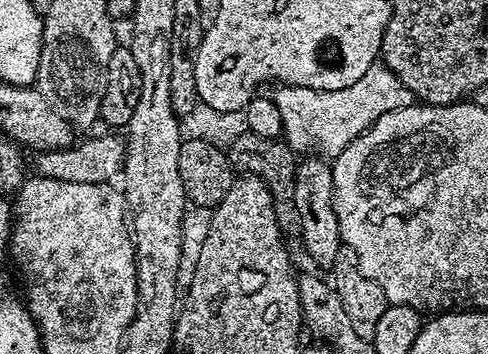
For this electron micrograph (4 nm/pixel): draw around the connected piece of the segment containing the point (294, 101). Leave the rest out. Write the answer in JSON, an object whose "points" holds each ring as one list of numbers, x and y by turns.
{"points":[[376,63,356,83,348,87,340,87,340,91,324,91,316,89,307,92,305,89,294,89,290,105,294,113,306,124,308,132,314,136,314,141,327,153,327,158,339,157,357,139,362,132,369,129,380,119,380,115,391,113,415,104,416,98,400,79,396,79,393,71,381,63]]}

